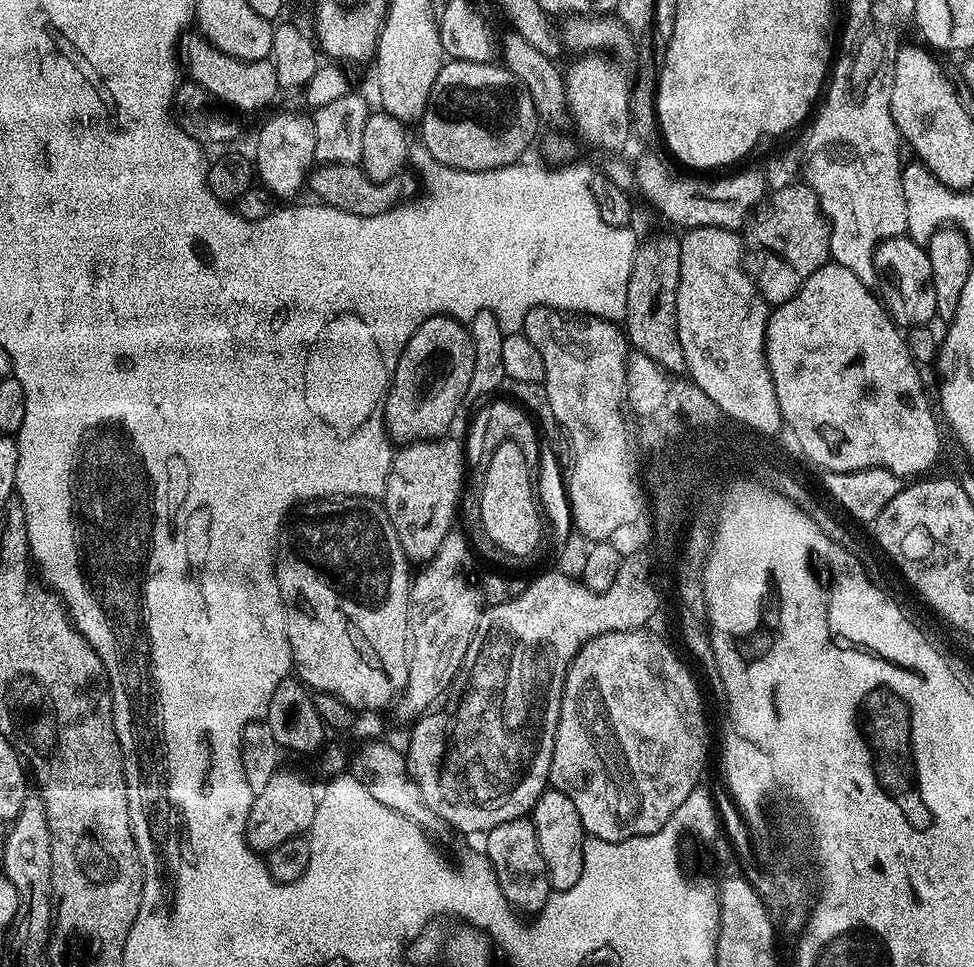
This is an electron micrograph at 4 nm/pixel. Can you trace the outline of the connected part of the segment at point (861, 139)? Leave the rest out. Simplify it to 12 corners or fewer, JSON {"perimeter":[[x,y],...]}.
{"perimeter":[[890,54],[835,61],[802,172],[837,264],[875,285],[910,228]]}

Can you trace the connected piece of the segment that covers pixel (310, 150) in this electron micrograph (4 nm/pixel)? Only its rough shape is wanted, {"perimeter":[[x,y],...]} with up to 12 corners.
{"perimeter":[[307,111],[280,112],[256,136],[259,183],[303,189],[315,160]]}

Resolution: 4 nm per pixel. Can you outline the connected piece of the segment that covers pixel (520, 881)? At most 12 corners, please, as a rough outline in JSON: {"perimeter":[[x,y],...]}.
{"perimeter":[[528,816],[494,826],[483,855],[513,909],[553,895]]}

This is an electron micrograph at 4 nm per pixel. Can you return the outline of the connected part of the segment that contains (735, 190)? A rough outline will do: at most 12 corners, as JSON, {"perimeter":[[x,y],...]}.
{"perimeter":[[660,156],[636,188],[680,230],[743,229],[765,199],[756,172],[711,184]]}

